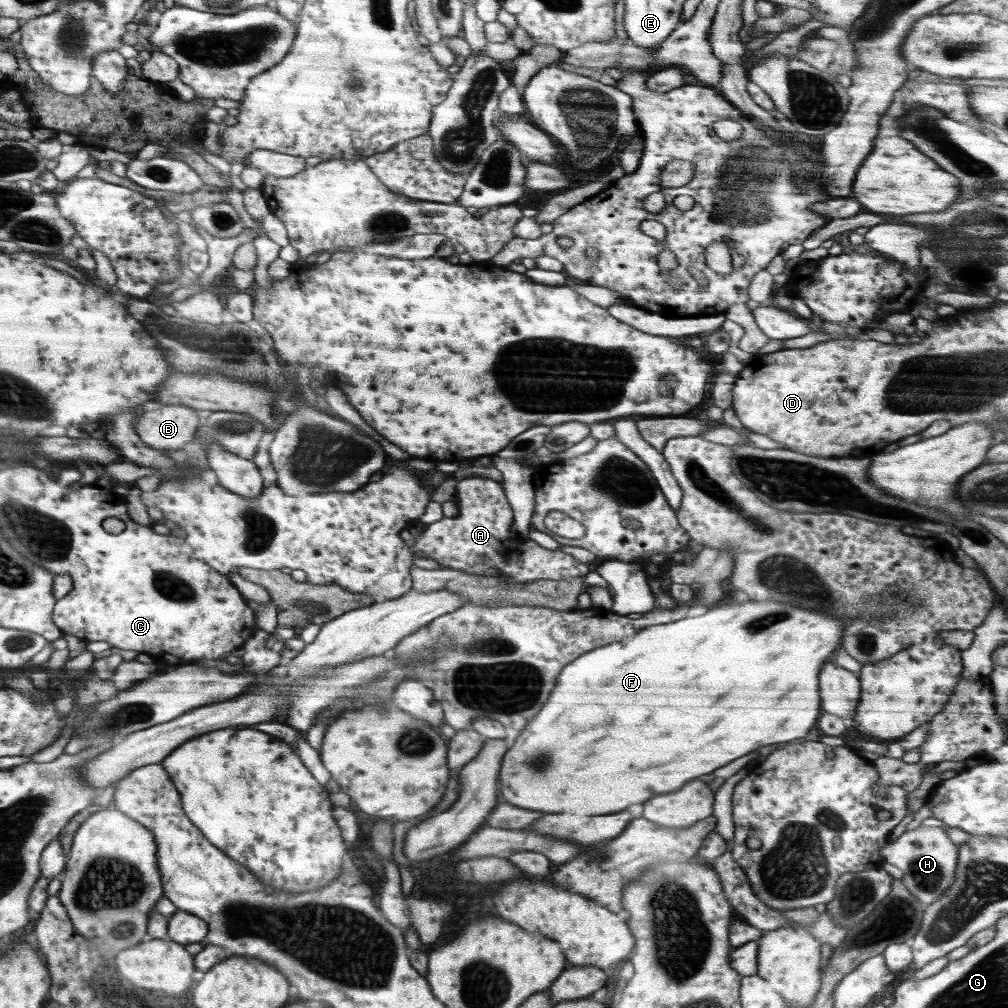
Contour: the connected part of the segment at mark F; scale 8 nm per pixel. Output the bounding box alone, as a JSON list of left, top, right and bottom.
[499,599,846,816]

